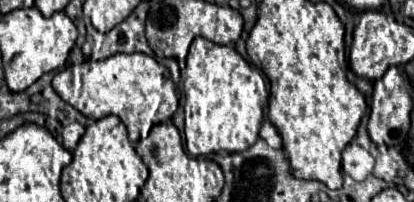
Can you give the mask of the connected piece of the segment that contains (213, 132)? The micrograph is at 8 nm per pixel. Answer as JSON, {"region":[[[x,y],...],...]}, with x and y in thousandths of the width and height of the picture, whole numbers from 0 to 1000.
{"region":[[[473,188],[435,426],[444,475],[447,728],[464,772],[502,772],[527,743],[585,752],[623,693],[650,455],[630,356],[599,317],[570,238]]]}

